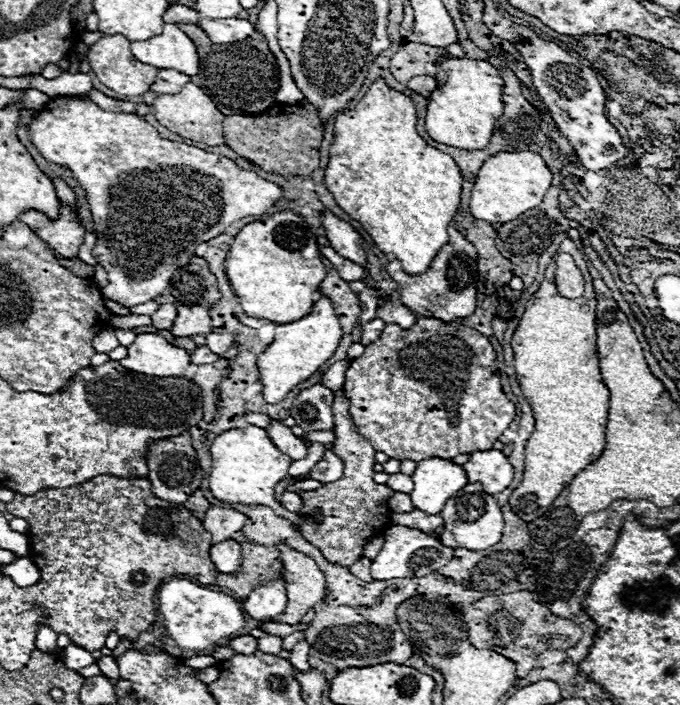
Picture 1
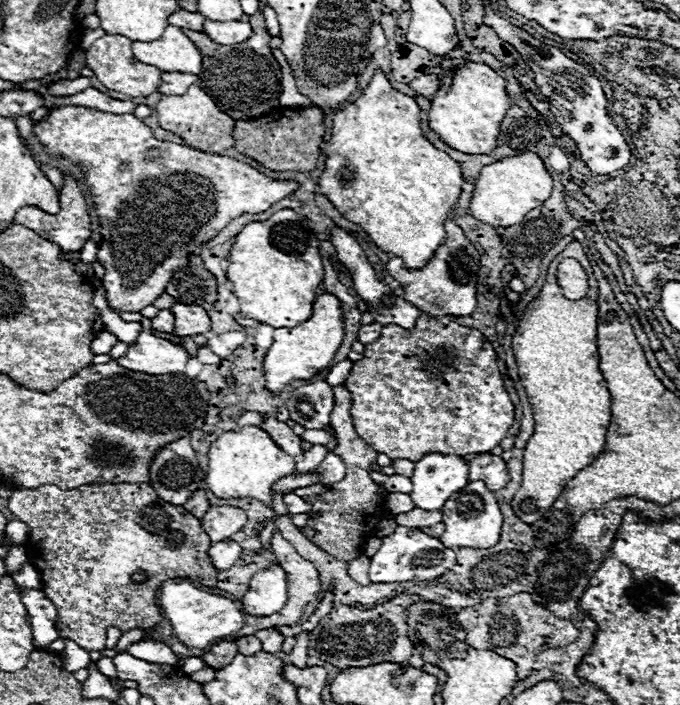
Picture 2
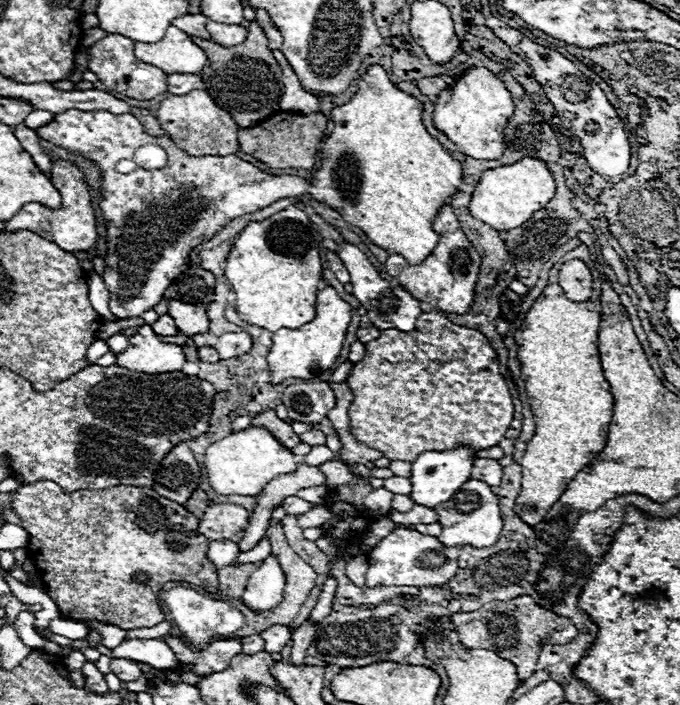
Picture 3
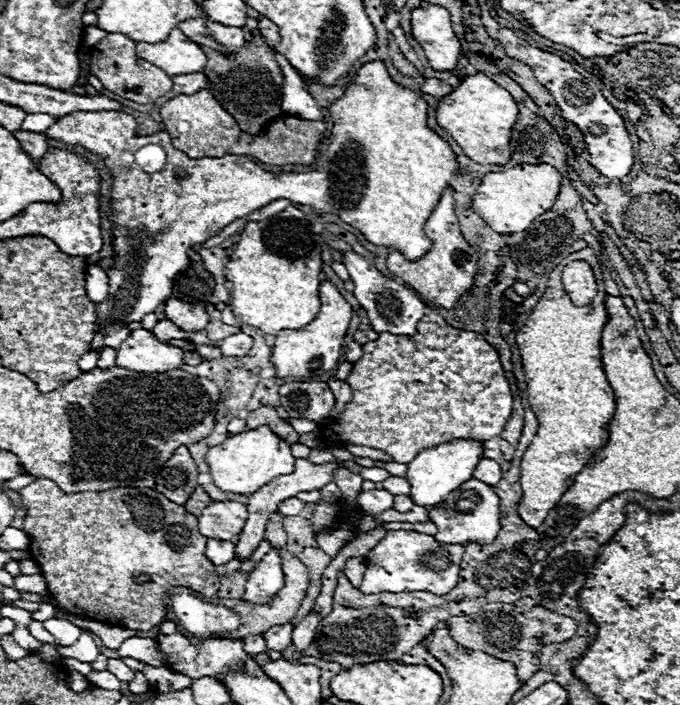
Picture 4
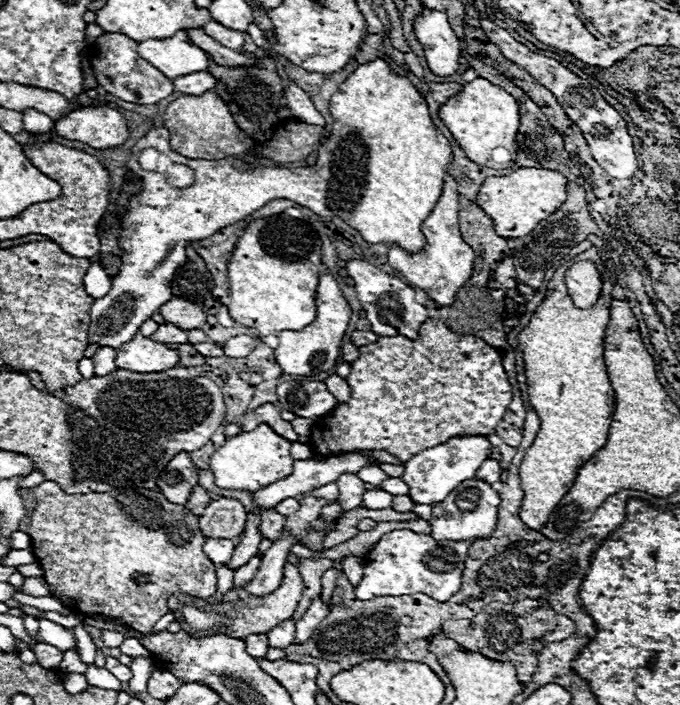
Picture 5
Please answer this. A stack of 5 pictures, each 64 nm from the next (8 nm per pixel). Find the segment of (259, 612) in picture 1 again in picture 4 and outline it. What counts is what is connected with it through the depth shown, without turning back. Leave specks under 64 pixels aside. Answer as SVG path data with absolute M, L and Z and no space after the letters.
M272 548L254 568L254 572L246 580L246 592L244 600L246 602L256 602L264 604L272 594L276 594L284 584L282 576L282 558L276 548Z

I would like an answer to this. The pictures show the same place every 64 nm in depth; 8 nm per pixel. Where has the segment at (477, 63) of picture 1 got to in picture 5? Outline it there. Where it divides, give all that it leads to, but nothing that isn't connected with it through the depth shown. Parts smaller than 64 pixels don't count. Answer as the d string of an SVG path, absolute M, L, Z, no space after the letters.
M476 78L464 84L460 94L448 98L448 102L440 106L438 116L472 162L494 170L510 168L516 162L518 156L516 132L518 132L518 118L520 118L518 104L500 86L494 86L484 78Z

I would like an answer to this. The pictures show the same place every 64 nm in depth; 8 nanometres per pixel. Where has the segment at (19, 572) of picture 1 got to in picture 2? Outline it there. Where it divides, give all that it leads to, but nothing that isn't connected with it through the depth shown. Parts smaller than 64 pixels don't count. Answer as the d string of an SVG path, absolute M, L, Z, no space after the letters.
M24 564L20 574L12 574L12 578L16 580L16 584L20 584L22 588L40 588L42 586L42 580L40 580L40 574L38 570L32 566L32 564Z

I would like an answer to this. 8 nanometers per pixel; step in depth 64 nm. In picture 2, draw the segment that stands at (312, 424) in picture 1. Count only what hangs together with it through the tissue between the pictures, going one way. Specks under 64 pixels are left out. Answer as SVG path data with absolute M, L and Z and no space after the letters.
M324 380L294 388L286 400L286 408L290 418L302 424L306 430L320 430L330 424L330 412L334 408L332 388Z

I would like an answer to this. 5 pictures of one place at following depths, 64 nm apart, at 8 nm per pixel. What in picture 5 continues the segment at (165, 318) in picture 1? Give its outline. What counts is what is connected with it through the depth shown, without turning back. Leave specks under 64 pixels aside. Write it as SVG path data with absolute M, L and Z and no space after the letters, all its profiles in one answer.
M160 324L158 330L152 334L152 338L162 344L186 344L188 342L186 330L180 330L180 328L168 326L168 324Z

